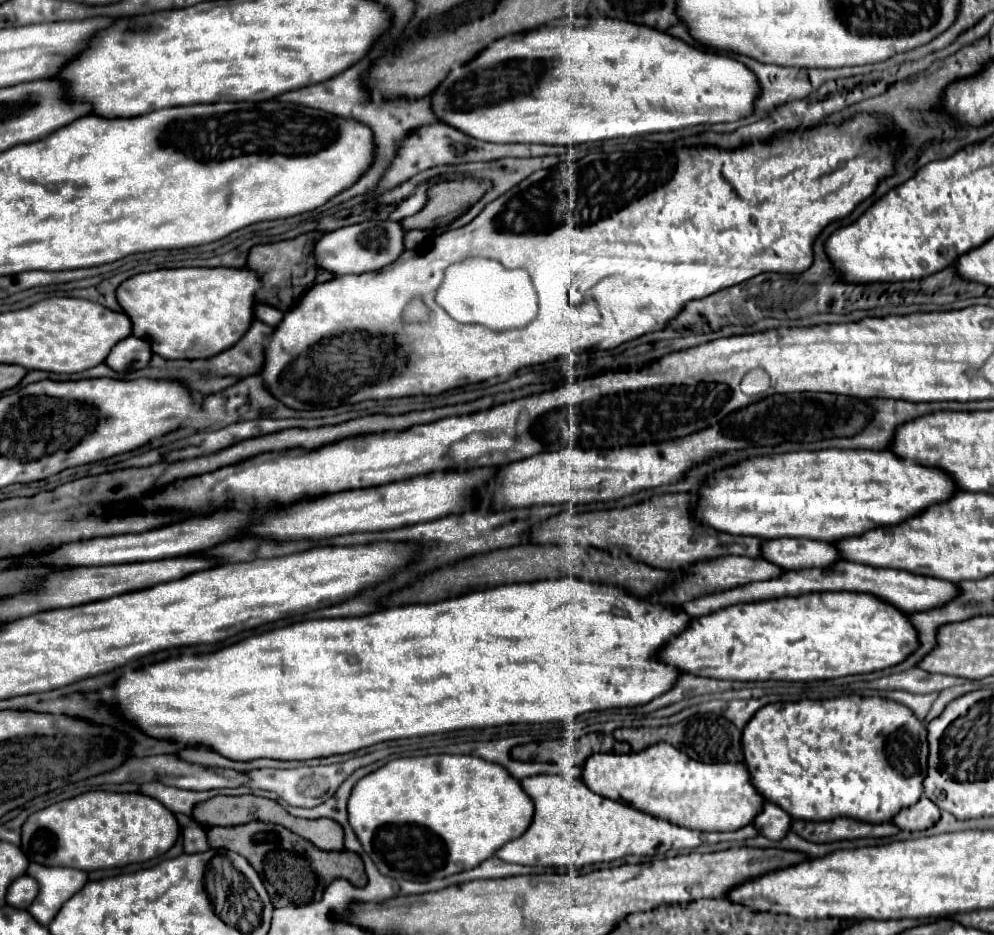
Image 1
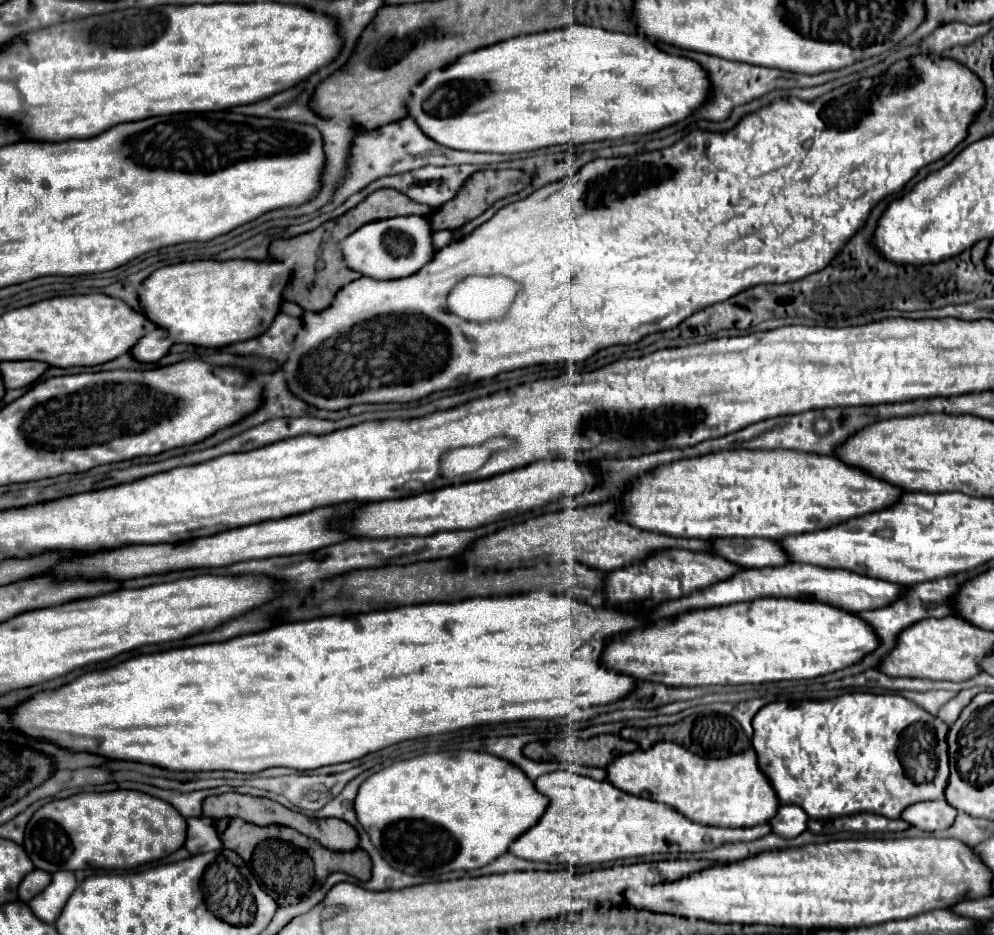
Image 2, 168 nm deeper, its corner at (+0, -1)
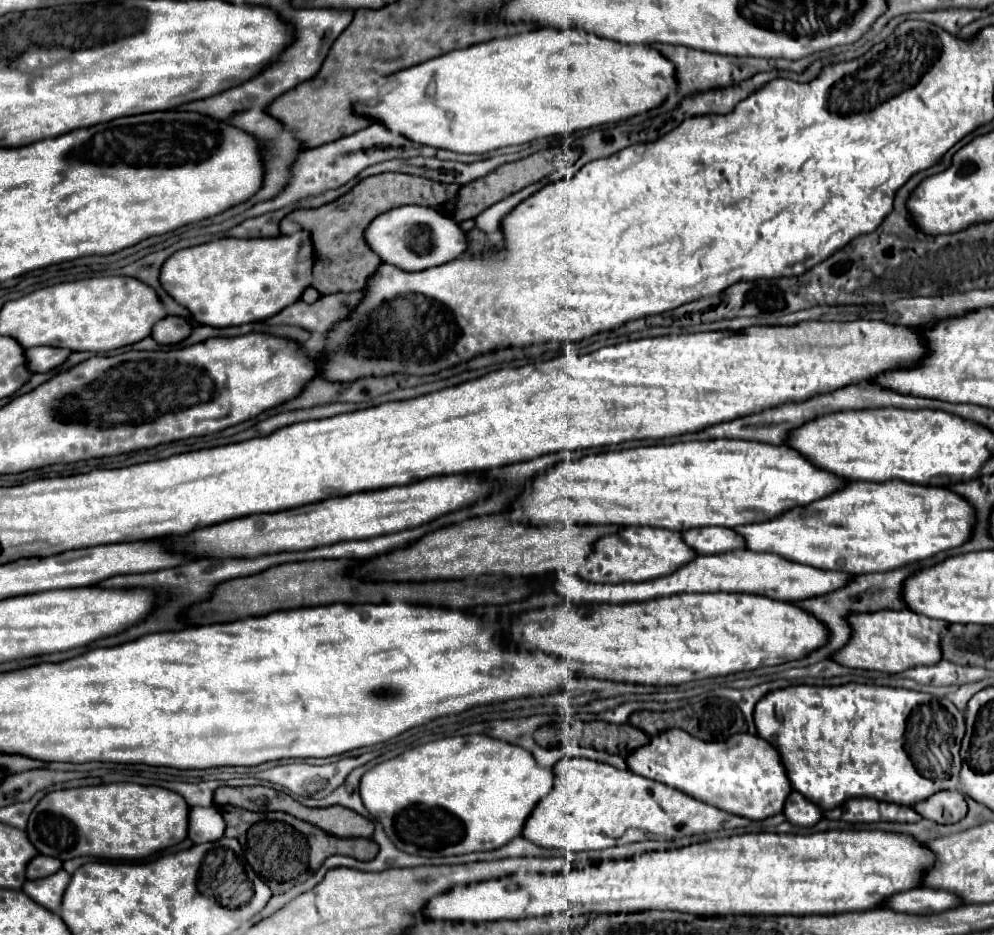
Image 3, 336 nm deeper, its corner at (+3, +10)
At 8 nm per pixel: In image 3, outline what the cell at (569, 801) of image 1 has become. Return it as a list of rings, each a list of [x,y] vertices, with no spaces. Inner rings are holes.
[[[561,758],[553,766],[553,774],[553,790],[549,796],[539,800],[523,828],[523,838],[543,848],[563,848],[571,852],[605,850],[621,844],[645,840],[677,840],[693,834],[707,834],[721,828],[751,824],[773,828],[785,822],[783,814],[775,814],[761,822],[733,816],[665,784],[587,758]]]

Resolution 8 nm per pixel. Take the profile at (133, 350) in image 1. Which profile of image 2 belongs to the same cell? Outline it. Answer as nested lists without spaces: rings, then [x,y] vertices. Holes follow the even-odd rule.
[[[156,327],[148,335],[144,335],[144,339],[140,339],[140,343],[136,343],[136,347],[132,349],[132,355],[144,363],[156,363],[164,355],[168,355],[172,345],[174,343],[168,339],[168,331],[162,327]]]

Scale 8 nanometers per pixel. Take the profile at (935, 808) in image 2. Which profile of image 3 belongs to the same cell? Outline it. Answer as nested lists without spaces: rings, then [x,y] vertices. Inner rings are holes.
[[[935,792],[929,800],[921,800],[913,806],[923,818],[937,824],[959,822],[967,814],[967,802],[961,792]]]

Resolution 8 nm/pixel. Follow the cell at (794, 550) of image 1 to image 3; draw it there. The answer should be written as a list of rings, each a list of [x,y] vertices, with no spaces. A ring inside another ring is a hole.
[[[691,528],[683,532],[683,538],[699,554],[723,554],[745,548],[745,542],[733,528]]]

